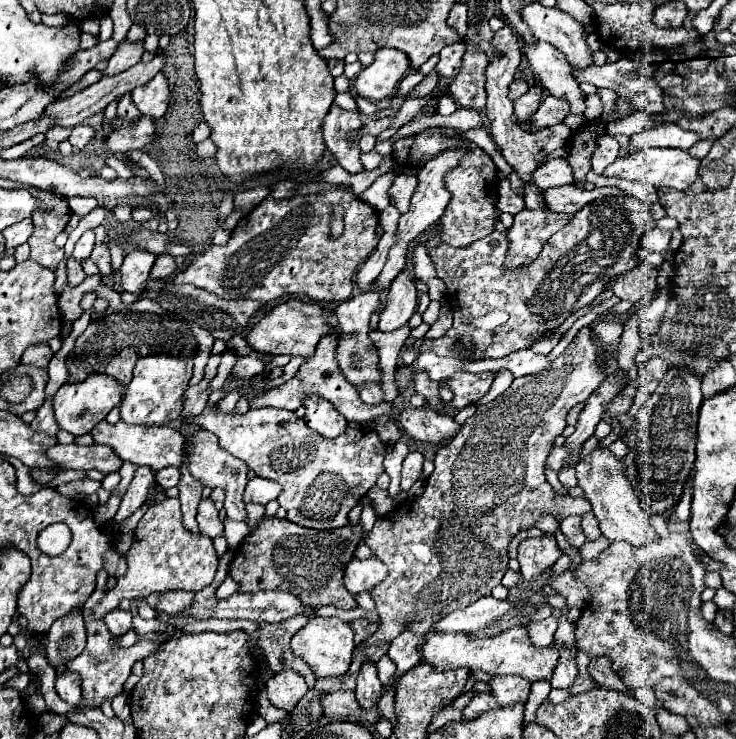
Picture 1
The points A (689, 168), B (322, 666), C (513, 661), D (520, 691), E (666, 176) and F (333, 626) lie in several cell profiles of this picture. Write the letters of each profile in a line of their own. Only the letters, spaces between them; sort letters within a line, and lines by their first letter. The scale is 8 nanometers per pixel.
A E
B F
C
D

